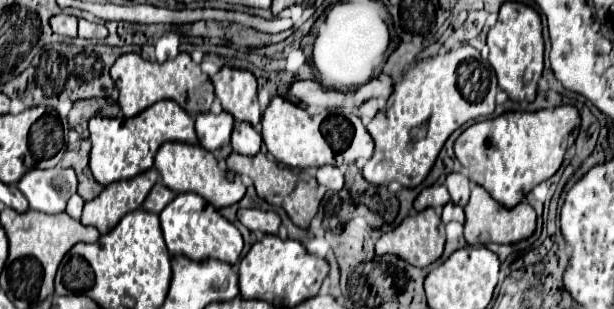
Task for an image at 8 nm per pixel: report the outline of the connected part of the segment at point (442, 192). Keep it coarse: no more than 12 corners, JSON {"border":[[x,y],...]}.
{"border":[[445,186],[425,188],[415,210],[445,206],[449,192]]}

